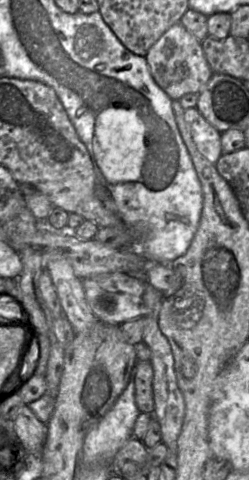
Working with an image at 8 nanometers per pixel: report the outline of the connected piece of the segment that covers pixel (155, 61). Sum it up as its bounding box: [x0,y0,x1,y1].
[145,23,214,101]

